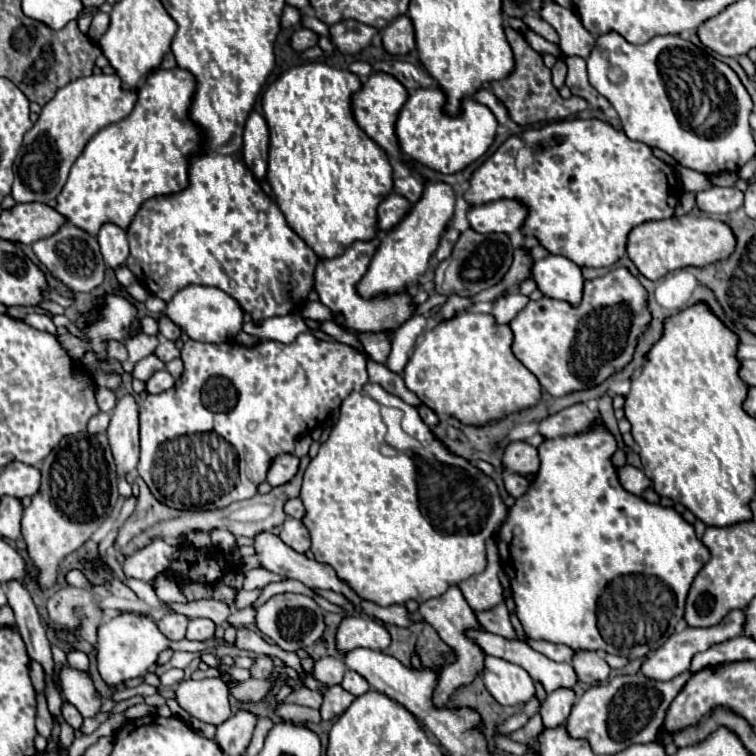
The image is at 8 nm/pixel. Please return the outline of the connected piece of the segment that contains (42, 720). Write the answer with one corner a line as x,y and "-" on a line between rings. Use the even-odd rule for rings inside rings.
36,692
36,702
38,702
38,716
36,716
38,734
48,740
46,752
54,752
56,750
56,742
52,738
52,726
54,726
54,722
52,722
52,716
50,716
48,708
46,708
46,698
44,698
42,692

